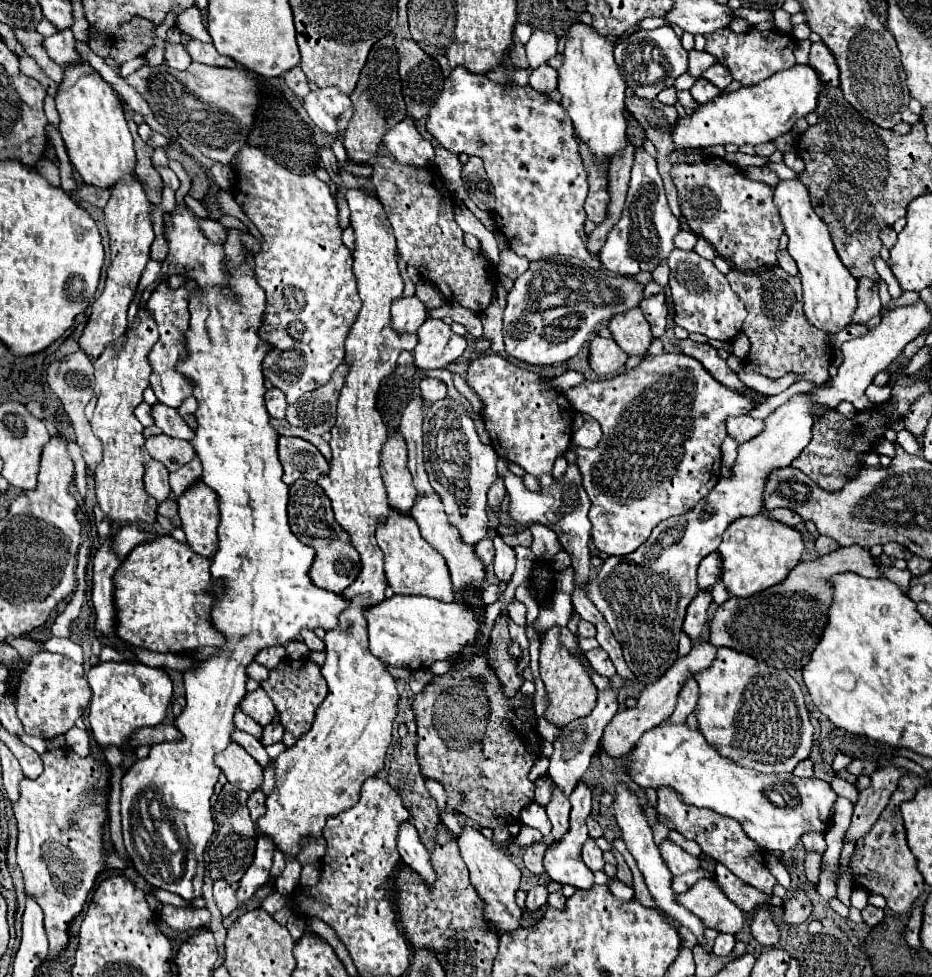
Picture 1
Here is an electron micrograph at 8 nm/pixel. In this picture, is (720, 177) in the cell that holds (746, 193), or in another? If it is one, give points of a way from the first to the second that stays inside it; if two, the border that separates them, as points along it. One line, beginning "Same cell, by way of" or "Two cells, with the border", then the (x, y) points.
Same cell, by way of (739, 198)

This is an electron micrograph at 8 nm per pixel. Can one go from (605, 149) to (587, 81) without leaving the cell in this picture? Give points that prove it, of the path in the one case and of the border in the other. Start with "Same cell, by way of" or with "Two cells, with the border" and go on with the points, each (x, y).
Same cell, by way of (600, 140)

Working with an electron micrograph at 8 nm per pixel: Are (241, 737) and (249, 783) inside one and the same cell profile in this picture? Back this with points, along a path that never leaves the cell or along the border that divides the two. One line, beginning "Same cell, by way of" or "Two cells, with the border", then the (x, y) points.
Two cells, with the border (231, 741), (241, 744), (244, 750), (265, 769)

